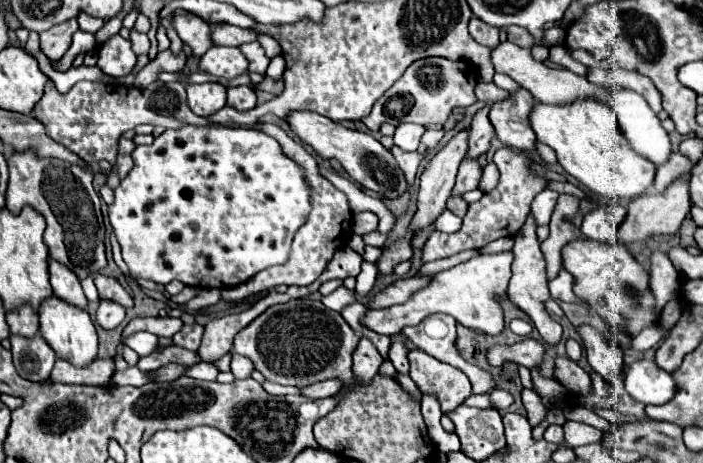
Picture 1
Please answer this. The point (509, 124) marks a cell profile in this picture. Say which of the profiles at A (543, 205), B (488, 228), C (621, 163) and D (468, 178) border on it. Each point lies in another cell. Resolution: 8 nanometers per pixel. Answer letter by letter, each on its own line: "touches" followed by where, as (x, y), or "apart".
A: apart
B: touches (512, 149)
C: touches (530, 123)
D: apart

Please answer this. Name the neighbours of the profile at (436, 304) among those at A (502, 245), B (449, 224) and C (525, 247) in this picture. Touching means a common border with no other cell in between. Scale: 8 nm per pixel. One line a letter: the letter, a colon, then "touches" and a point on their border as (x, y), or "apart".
A: touches (494, 253)
B: apart
C: touches (511, 270)

